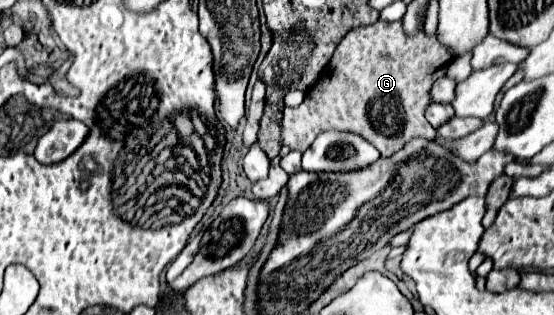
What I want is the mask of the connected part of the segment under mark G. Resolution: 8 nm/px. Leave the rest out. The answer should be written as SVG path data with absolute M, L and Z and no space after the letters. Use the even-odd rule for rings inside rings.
M378 20L370 26L354 28L338 44L332 60L322 70L320 80L306 92L306 100L300 106L284 108L282 144L286 144L290 150L304 152L306 148L310 148L318 134L326 130L346 130L366 138L380 150L382 156L390 156L414 138L432 140L436 136L436 128L432 128L430 122L424 118L426 106L430 104L428 90L434 84L434 80L444 76L450 60L450 50L446 50L436 40L436 36L426 36L424 32L416 36L406 36L400 22Z

